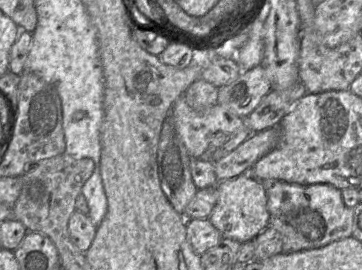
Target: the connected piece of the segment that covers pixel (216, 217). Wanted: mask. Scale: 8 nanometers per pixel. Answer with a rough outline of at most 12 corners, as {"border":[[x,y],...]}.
{"border":[[249,174],[218,182],[208,217],[241,244],[269,226],[267,195]]}

